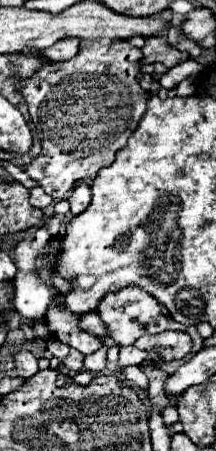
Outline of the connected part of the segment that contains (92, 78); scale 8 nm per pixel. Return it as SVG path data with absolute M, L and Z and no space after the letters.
M90 40L82 42L82 50L70 62L48 62L34 78L24 82L18 90L24 94L28 106L32 106L32 122L42 138L42 154L26 168L26 172L52 196L54 202L68 198L76 182L94 178L100 168L114 162L114 154L126 146L132 132L138 128L142 114L146 112L148 94L138 82L140 60L144 58L140 48L134 48L126 40Z

